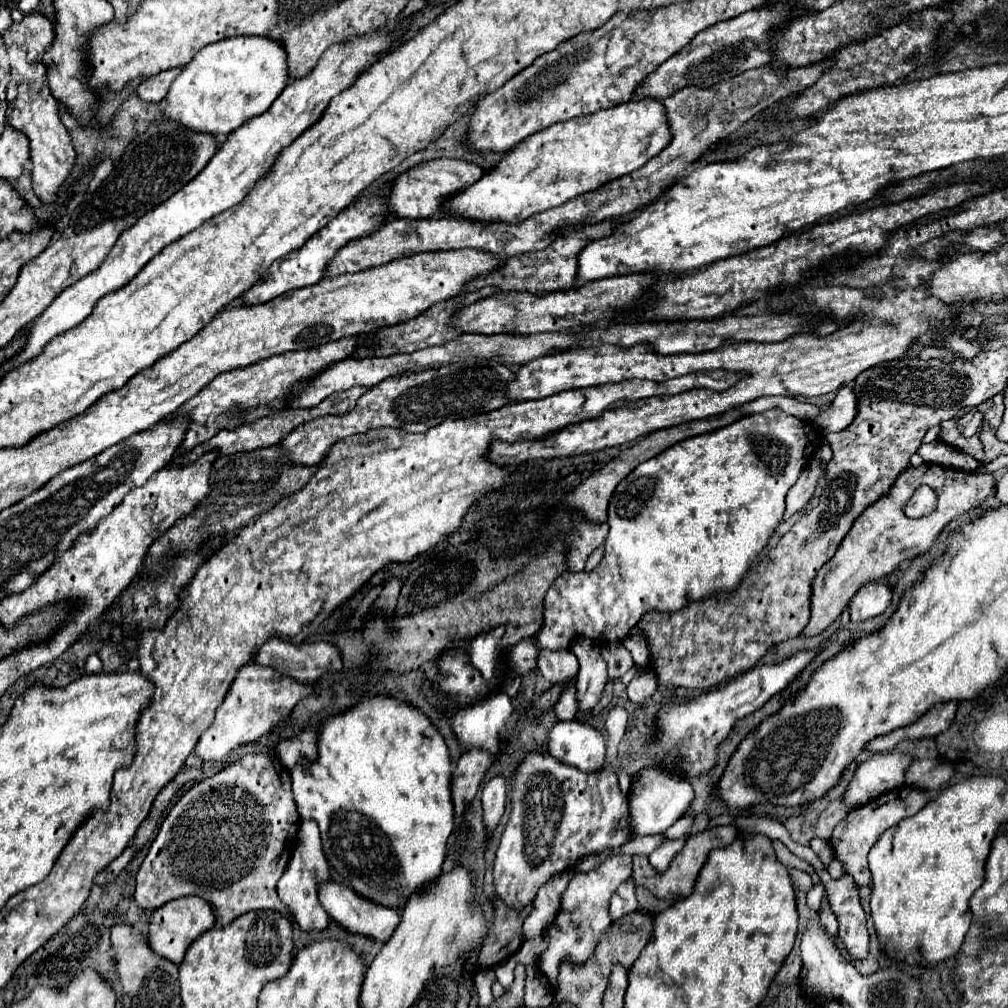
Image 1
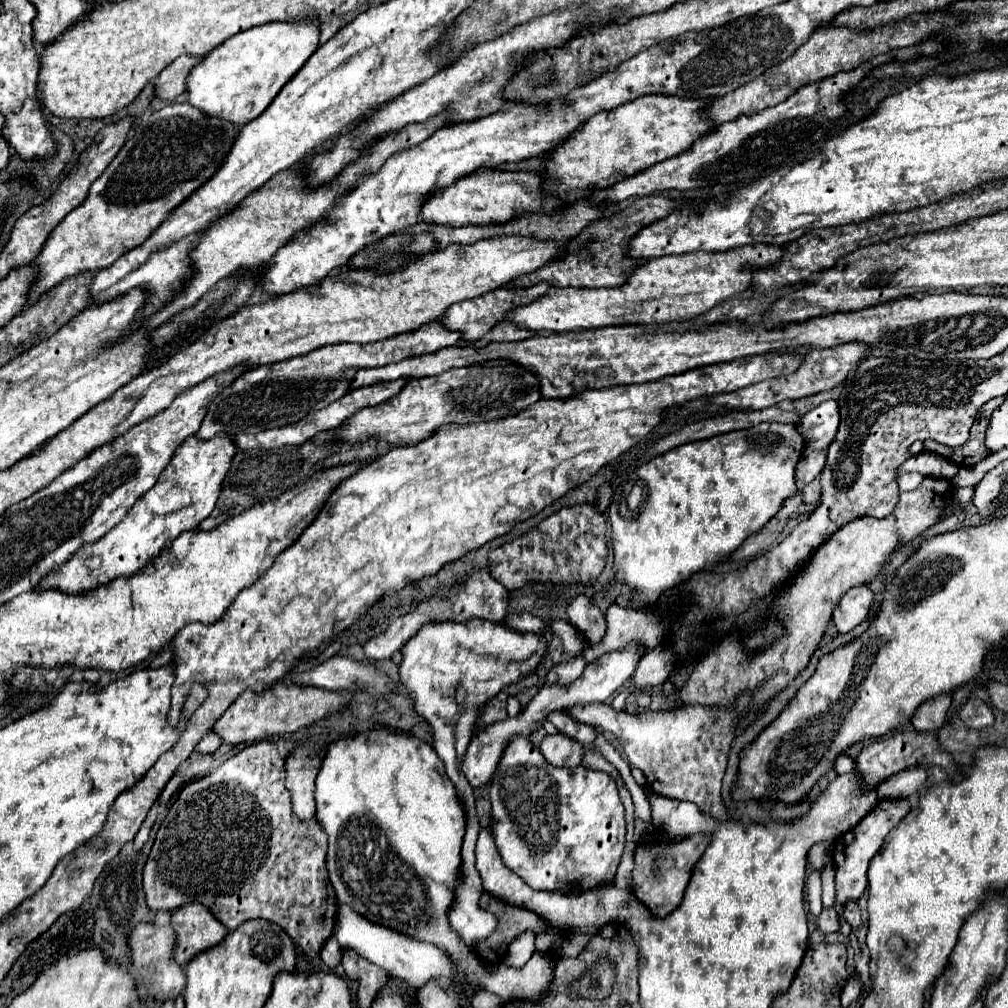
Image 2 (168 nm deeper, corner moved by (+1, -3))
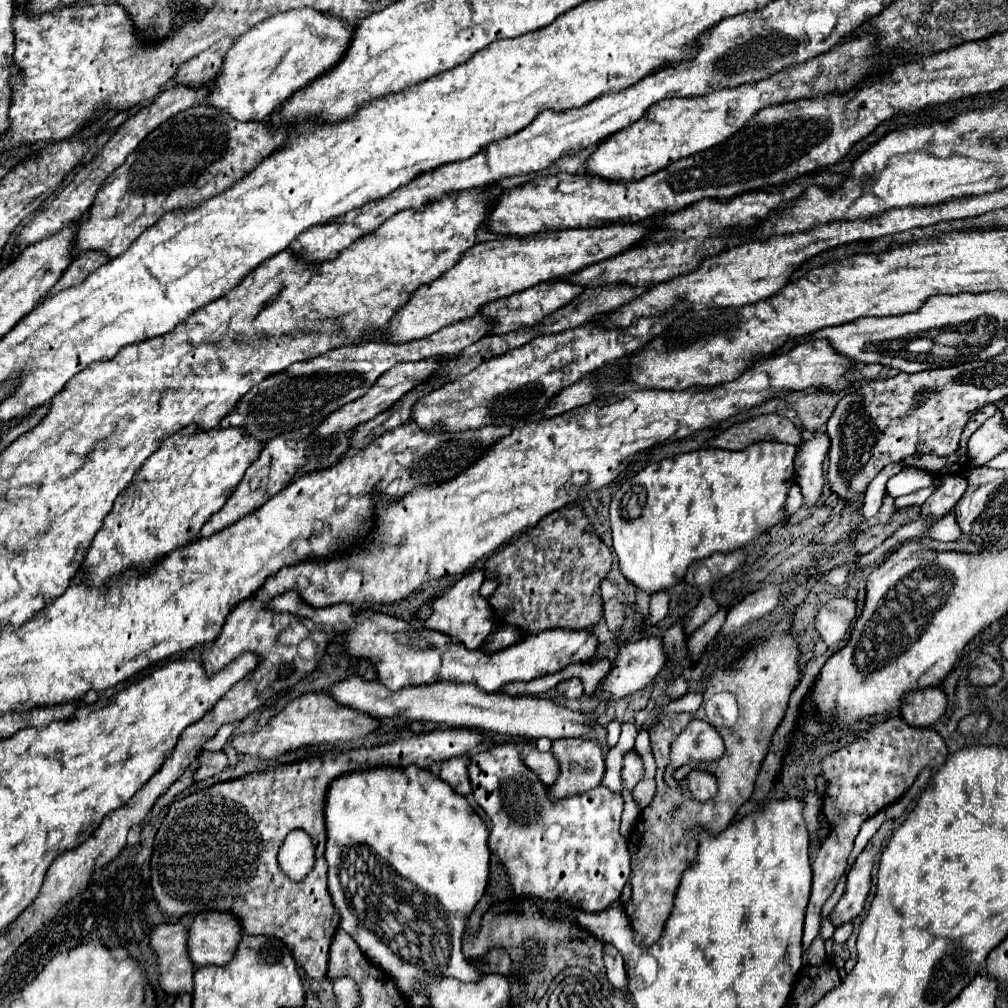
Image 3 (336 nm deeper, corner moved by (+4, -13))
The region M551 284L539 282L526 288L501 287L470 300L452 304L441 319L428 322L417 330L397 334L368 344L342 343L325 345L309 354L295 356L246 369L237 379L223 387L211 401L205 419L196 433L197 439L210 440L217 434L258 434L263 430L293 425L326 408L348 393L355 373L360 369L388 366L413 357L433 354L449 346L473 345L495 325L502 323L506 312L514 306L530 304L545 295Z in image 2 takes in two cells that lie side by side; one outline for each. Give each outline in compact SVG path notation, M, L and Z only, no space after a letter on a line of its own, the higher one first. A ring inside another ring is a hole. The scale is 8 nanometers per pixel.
M539 282L531 287L526 288L509 288L501 287L477 296L470 300L462 300L462 302L452 304L449 306L448 311L441 319L436 320L449 329L449 331L460 331L460 345L473 345L481 338L484 338L485 334L489 333L495 325L502 323L506 312L514 306L521 306L530 304L536 298L545 295L551 284L546 282Z
M432 321L417 330L378 342L325 345L303 356L246 369L213 398L196 433L197 439L210 440L222 433L230 437L258 434L263 430L293 425L341 399L348 393L358 370L380 368L400 360L433 354L445 347L456 346L459 341L460 331L449 331L442 323Z

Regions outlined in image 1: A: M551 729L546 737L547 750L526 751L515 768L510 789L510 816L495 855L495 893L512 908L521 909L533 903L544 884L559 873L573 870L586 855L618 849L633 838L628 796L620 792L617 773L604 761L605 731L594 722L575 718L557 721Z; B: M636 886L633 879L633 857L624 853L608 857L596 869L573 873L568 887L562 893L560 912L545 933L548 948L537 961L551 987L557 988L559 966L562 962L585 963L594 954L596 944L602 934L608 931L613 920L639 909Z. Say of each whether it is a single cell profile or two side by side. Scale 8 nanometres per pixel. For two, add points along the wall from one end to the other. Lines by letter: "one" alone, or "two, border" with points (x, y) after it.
A: two, border (546, 750), (559, 760), (577, 766), (581, 770), (597, 770), (605, 765)
B: two, border (632, 876), (614, 891), (609, 900), (608, 913), (612, 920)

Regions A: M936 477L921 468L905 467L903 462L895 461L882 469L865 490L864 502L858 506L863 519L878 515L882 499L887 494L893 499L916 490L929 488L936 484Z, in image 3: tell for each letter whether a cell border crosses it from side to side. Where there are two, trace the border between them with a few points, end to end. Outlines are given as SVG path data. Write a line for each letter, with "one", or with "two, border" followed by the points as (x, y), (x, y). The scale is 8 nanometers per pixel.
A: two, border (905, 467), (902, 467), (885, 484), (885, 491), (887, 493)

